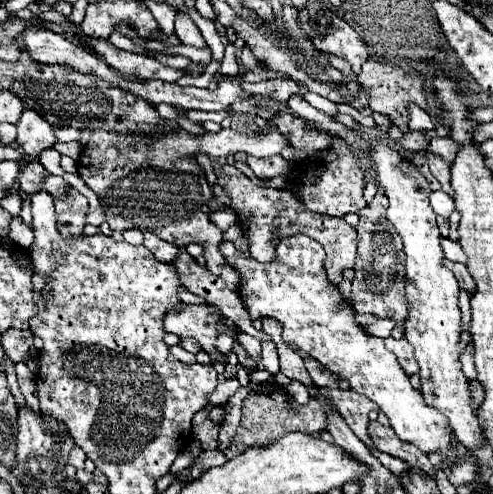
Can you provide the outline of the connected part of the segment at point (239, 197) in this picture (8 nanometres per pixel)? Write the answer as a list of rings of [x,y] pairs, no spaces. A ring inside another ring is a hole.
[[[224,164],[222,168],[218,168],[218,182],[226,190],[226,194],[232,198],[232,204],[236,208],[242,230],[250,238],[250,254],[256,260],[270,262],[274,258],[274,244],[270,240],[272,240],[272,228],[278,228],[280,238],[300,232],[300,234],[306,234],[306,236],[318,240],[324,246],[324,250],[326,250],[324,266],[326,266],[326,274],[328,274],[330,282],[334,282],[334,284],[342,282],[342,270],[354,266],[356,228],[346,224],[344,218],[310,212],[296,196],[292,196],[290,190],[256,186],[246,174],[242,174],[238,168],[234,168],[230,164]]]

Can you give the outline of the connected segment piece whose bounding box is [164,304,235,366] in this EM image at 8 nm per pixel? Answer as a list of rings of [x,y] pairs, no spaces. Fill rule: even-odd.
[[[186,304],[182,310],[168,312],[164,320],[166,332],[178,334],[182,338],[194,338],[202,346],[202,350],[210,356],[212,362],[220,362],[226,366],[226,354],[216,348],[216,320],[222,319],[228,326],[235,324],[219,312],[210,312],[206,304]]]

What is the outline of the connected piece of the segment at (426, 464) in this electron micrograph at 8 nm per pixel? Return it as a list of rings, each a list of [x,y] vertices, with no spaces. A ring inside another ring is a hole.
[[[370,422],[368,426],[368,434],[374,442],[374,446],[390,456],[402,458],[404,462],[408,462],[412,468],[422,468],[428,476],[434,478],[434,470],[432,464],[428,460],[428,456],[424,452],[418,452],[418,448],[414,448],[414,444],[406,444],[404,440],[398,440],[398,436],[394,436],[394,430],[388,426],[382,426],[380,422]]]

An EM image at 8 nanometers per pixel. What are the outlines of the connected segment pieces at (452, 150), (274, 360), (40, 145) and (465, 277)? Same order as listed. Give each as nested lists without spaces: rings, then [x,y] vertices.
[[[446,136],[446,138],[434,138],[434,140],[430,140],[428,154],[434,154],[434,156],[438,156],[438,158],[442,158],[442,160],[446,160],[450,164],[454,160],[454,156],[456,156],[456,150],[458,150],[458,144],[452,142]]]
[[[262,342],[262,362],[264,362],[264,368],[276,376],[280,372],[280,366],[278,366],[278,354],[276,354],[276,348],[272,346],[272,342]]]
[[[24,110],[16,126],[18,126],[16,142],[32,158],[36,158],[44,148],[50,148],[56,142],[56,136],[50,124],[34,110]]]
[[[448,260],[448,268],[456,274],[456,280],[458,280],[458,284],[460,284],[460,288],[466,288],[468,292],[472,292],[472,288],[474,288],[474,282],[470,280],[470,274],[466,272],[466,268],[462,266],[462,264],[456,264],[456,262],[450,262]]]

